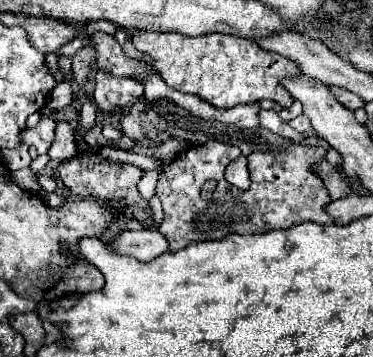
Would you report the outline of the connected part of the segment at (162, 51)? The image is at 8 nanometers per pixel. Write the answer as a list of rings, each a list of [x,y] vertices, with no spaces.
[[[137,31],[131,41],[135,49],[153,57],[155,71],[161,73],[161,79],[169,87],[181,93],[197,95],[217,109],[231,109],[239,103],[257,103],[263,99],[275,101],[285,109],[289,109],[289,105],[293,103],[293,97],[283,89],[279,81],[283,77],[297,77],[297,65],[277,53],[263,51],[249,39],[221,33],[185,37],[179,33]]]

